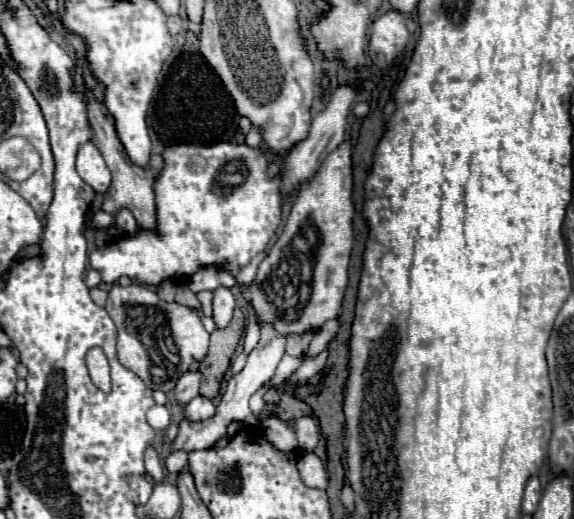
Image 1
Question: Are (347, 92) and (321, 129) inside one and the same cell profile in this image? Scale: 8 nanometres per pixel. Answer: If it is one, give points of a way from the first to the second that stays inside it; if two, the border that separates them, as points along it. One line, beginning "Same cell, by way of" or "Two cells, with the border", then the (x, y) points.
Same cell, by way of (332, 110)

